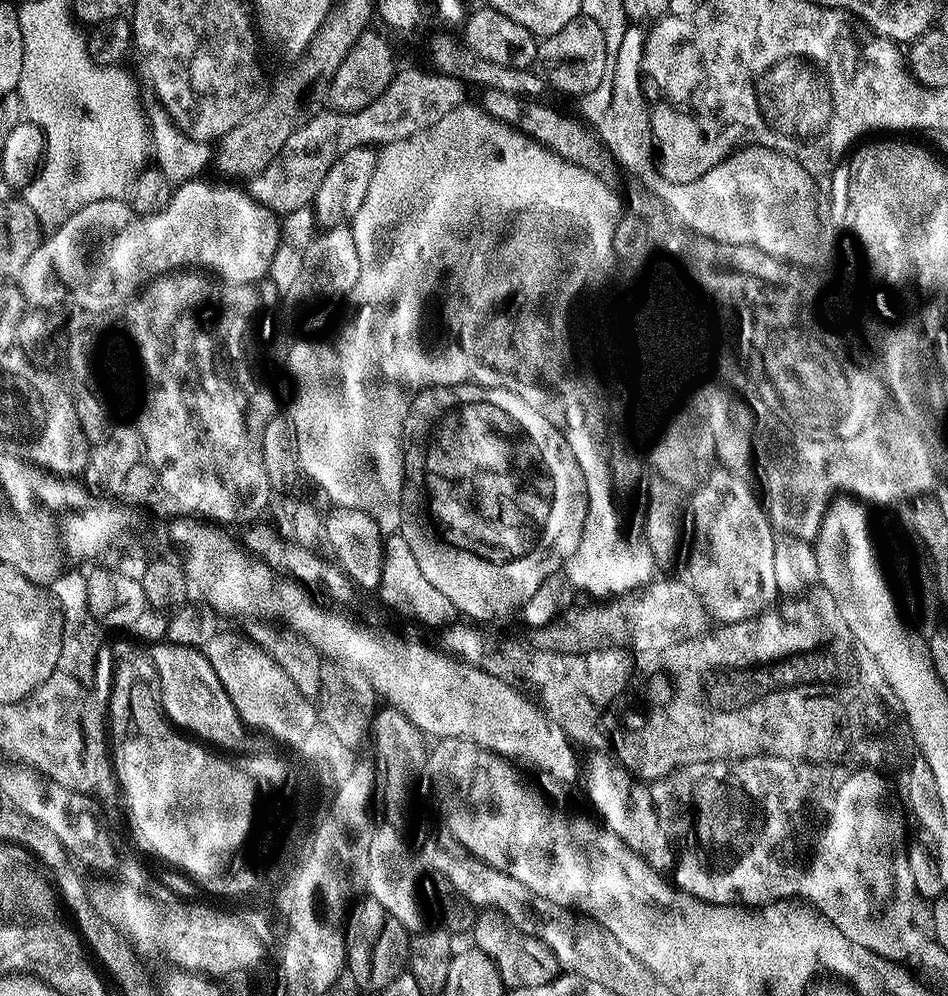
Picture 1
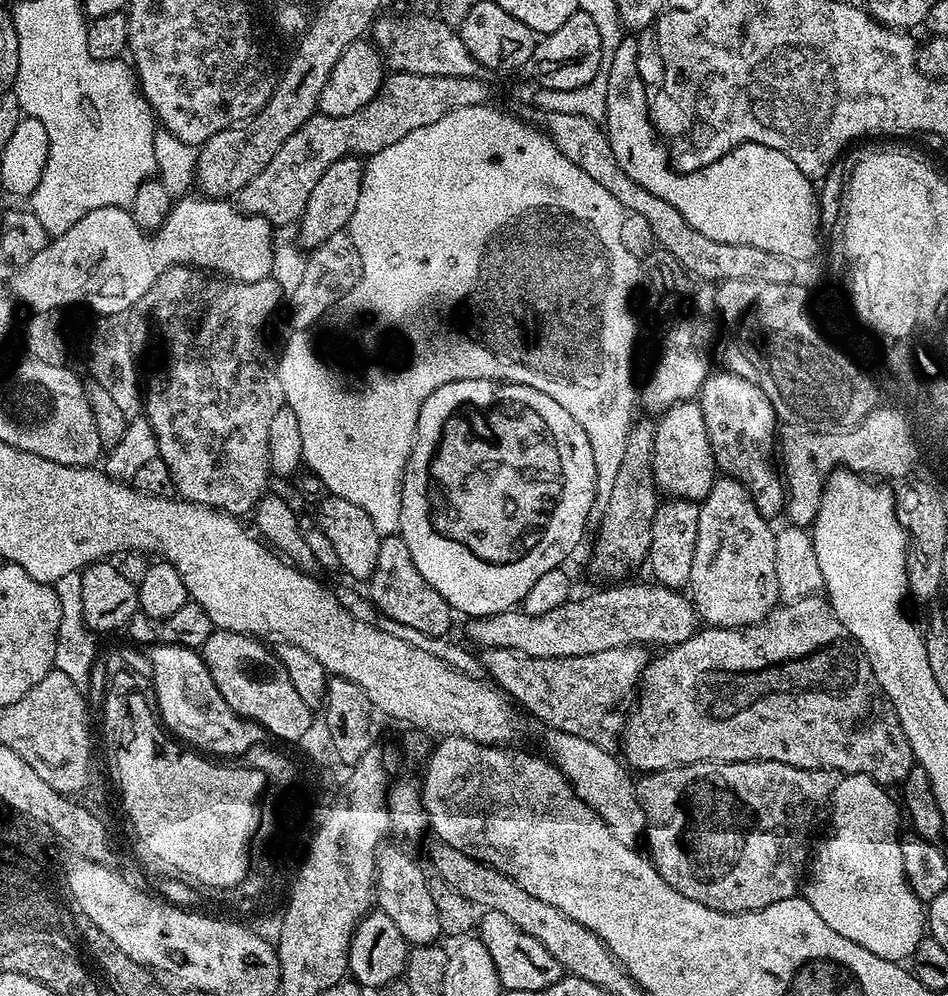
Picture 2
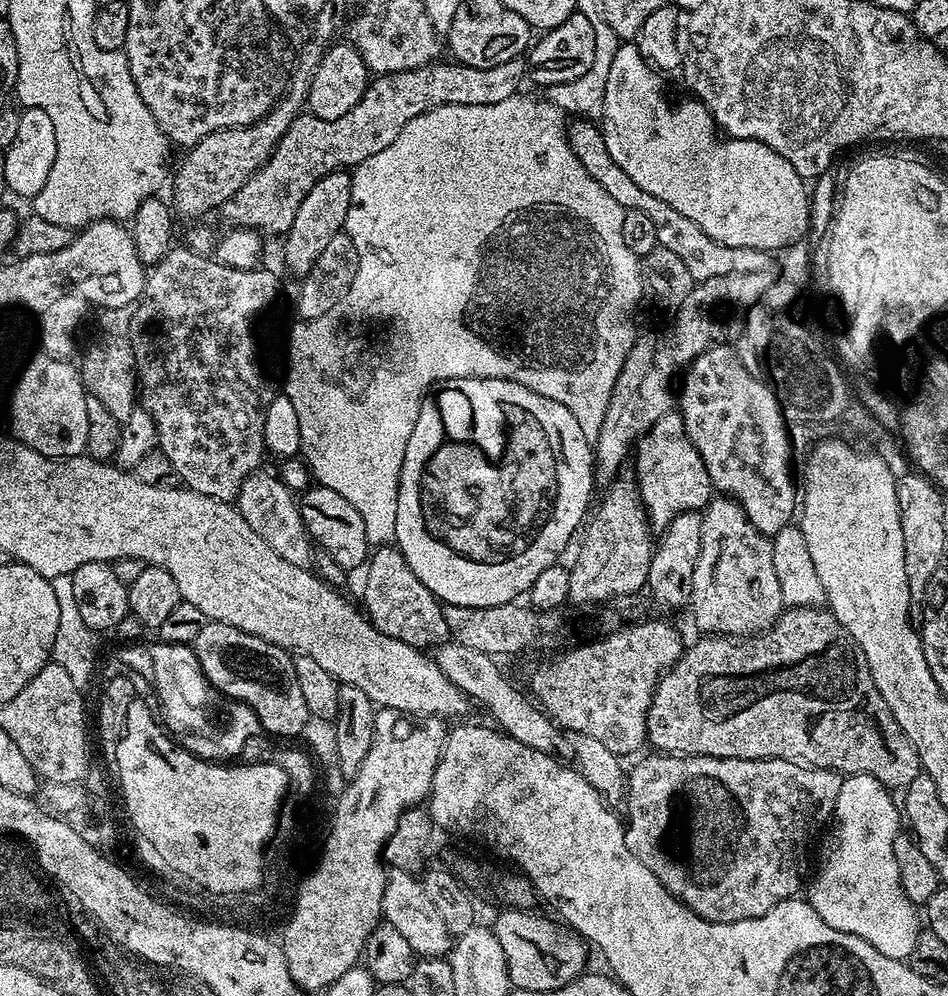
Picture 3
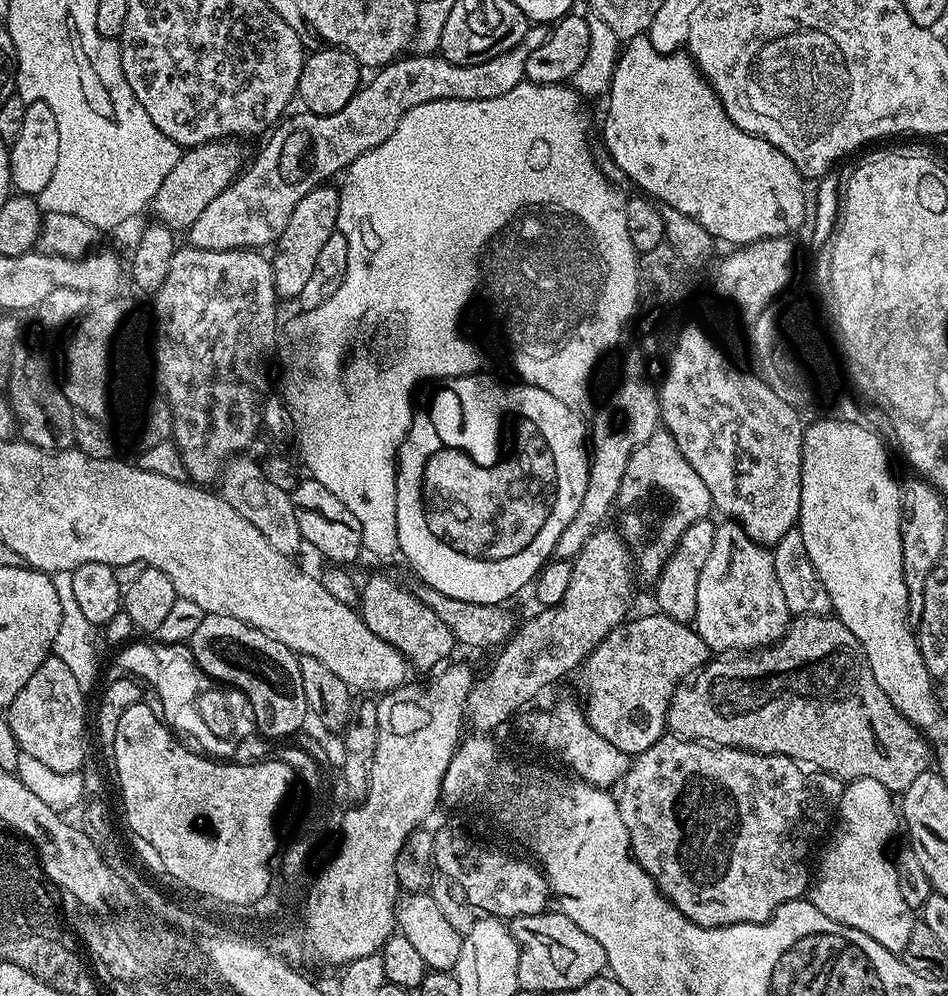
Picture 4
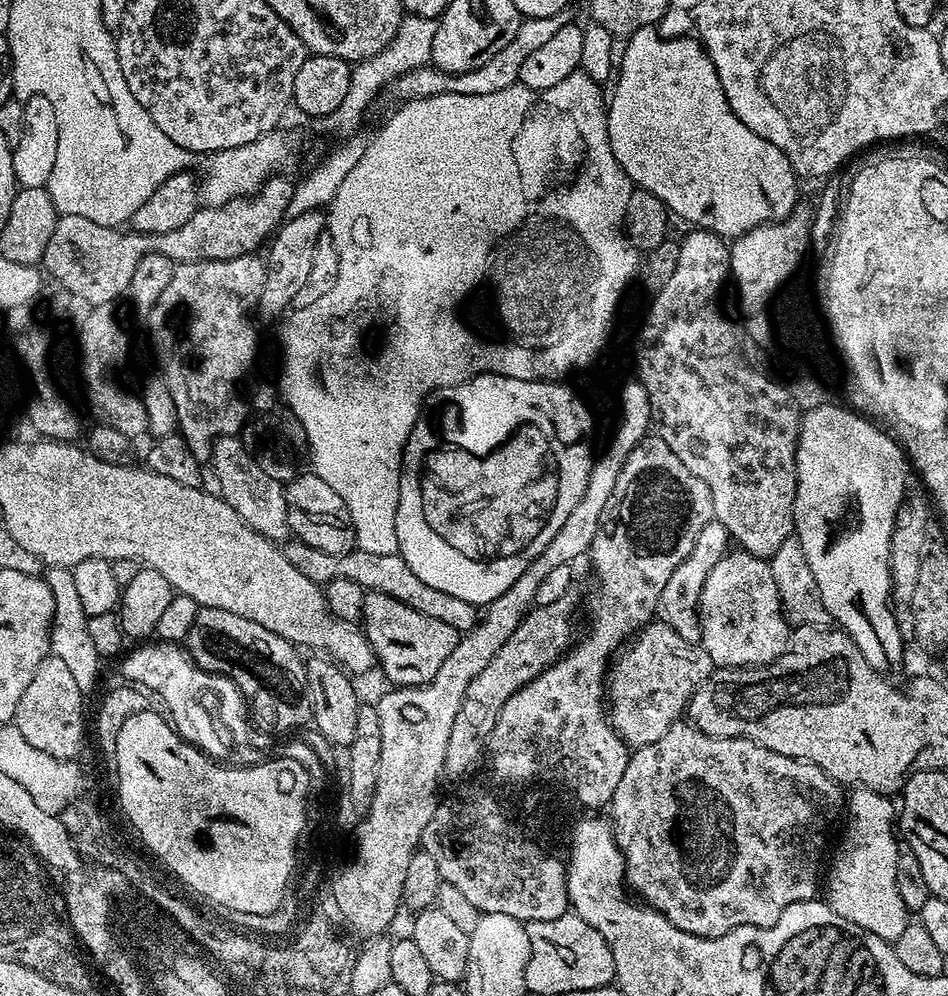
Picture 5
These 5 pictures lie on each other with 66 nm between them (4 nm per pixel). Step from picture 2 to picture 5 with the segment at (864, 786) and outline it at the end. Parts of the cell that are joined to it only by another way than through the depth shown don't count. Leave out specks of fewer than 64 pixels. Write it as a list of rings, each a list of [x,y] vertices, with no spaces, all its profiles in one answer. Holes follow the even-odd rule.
[[[857,787],[853,792],[856,793],[846,800],[848,829],[832,856],[832,869],[826,872],[826,903],[842,914],[842,918],[870,930],[870,934],[894,942],[910,922],[908,907],[902,902],[902,894],[898,894],[896,881],[898,832],[894,825],[898,812],[883,792],[862,787]]]

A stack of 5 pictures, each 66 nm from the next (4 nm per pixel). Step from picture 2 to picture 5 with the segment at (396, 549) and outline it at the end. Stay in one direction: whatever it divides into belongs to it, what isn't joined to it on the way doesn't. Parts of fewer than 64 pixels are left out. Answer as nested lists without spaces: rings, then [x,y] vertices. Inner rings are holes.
[[[381,592],[364,594],[362,631],[376,655],[378,668],[384,671],[389,685],[398,688],[417,688],[430,682],[461,637],[454,626],[426,618],[426,614],[418,614],[418,610],[410,610],[410,606]]]

